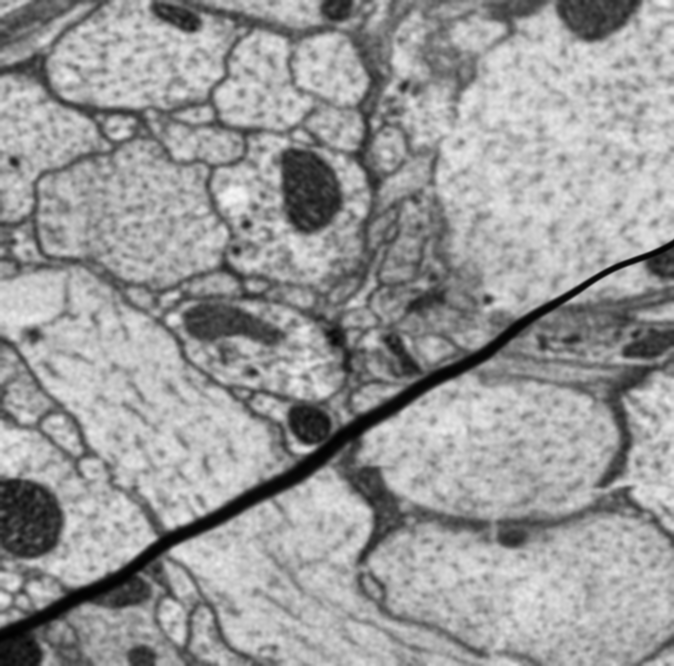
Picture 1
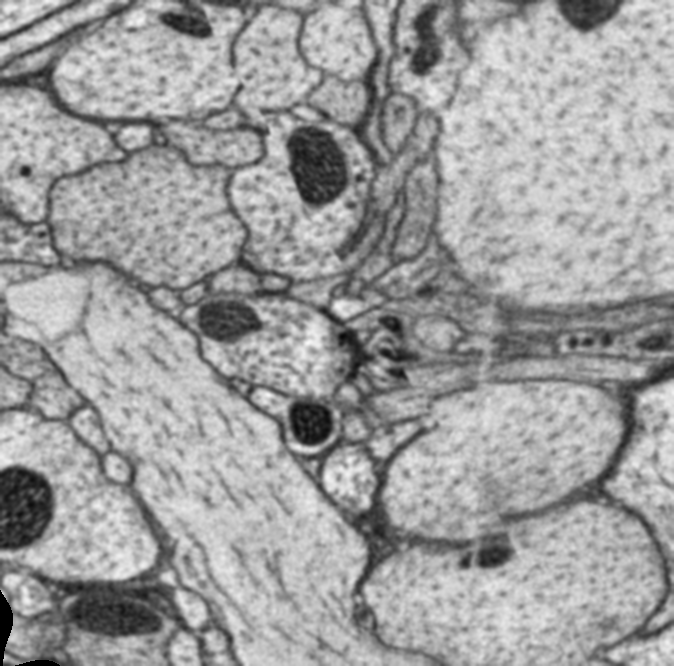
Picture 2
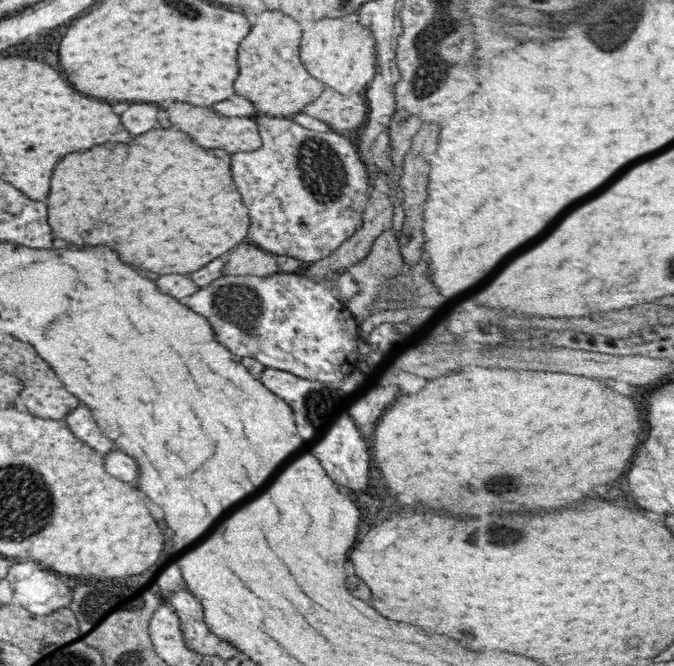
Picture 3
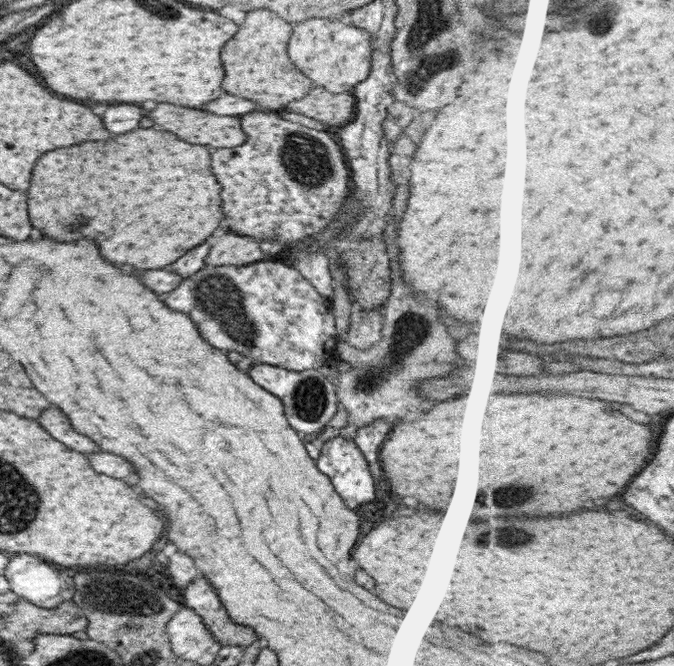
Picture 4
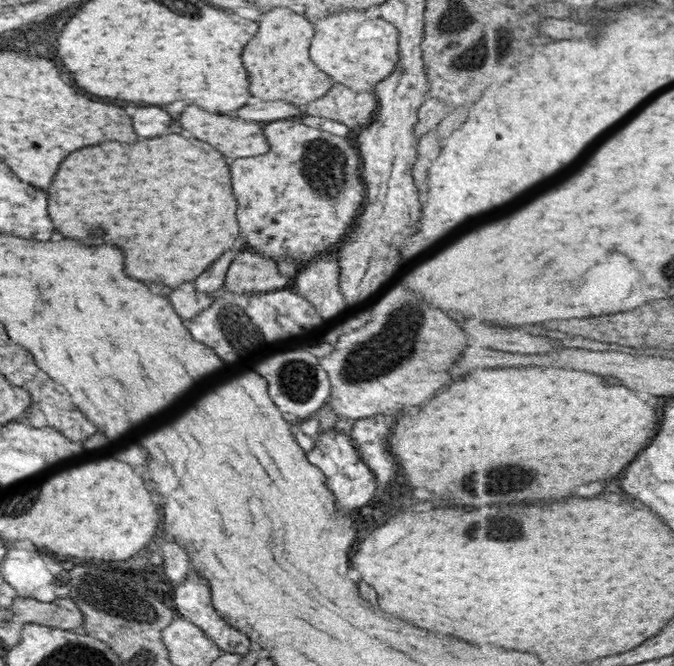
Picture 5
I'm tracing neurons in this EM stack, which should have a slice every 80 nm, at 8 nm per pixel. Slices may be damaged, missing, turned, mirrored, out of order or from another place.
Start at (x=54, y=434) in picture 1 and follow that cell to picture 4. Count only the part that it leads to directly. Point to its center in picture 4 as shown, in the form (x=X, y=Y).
(x=56, y=425)

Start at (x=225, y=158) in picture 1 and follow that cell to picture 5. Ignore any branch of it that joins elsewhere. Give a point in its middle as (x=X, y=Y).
(x=235, y=138)

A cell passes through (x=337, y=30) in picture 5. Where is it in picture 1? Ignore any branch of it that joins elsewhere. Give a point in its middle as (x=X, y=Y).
(x=329, y=65)

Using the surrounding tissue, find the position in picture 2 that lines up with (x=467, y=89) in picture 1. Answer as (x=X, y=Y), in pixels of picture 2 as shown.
(x=466, y=64)

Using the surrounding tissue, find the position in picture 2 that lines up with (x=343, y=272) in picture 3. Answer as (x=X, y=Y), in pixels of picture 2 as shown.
(x=342, y=287)

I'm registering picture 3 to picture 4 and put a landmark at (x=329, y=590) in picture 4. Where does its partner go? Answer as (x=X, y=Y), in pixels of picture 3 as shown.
(x=321, y=600)

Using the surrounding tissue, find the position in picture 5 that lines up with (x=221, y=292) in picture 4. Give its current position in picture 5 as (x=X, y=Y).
(x=239, y=324)

